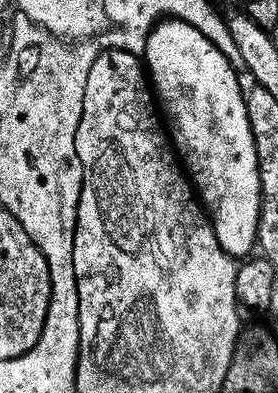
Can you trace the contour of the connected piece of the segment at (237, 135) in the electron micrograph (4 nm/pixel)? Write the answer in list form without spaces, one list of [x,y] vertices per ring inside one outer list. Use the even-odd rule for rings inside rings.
[[[179,17],[159,20],[150,30],[144,68],[168,122],[177,156],[184,162],[185,172],[214,226],[220,247],[224,247],[229,257],[245,258],[258,239],[262,188],[256,143],[248,123],[244,85],[238,82],[239,74],[220,55],[212,39]]]

